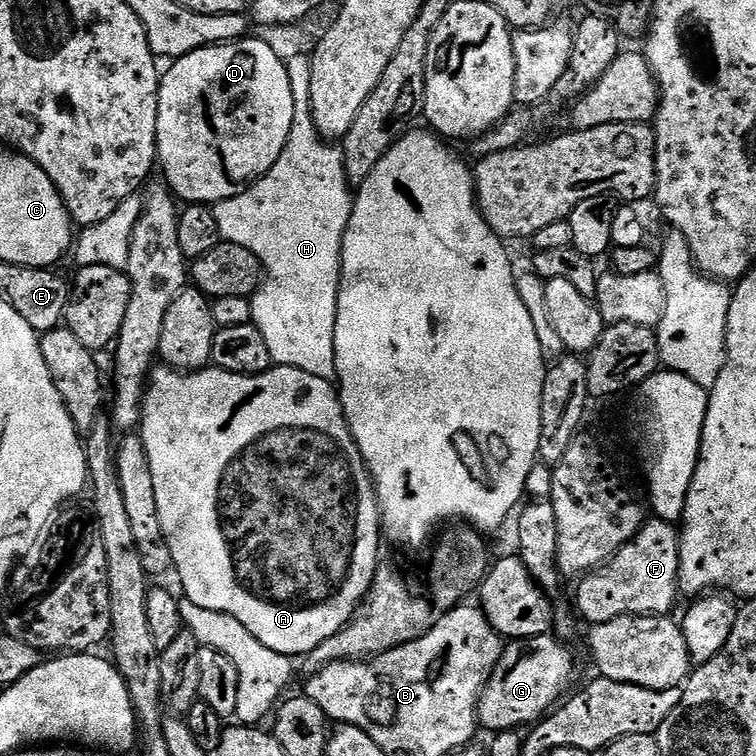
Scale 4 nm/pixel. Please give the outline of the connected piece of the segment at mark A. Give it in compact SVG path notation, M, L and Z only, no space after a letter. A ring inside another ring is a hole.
M160 366L151 373L146 384L139 432L144 439L143 451L148 453L147 475L150 477L150 496L152 492L156 523L172 554L174 572L180 575L186 599L194 602L194 606L218 610L222 614L238 618L238 622L242 622L242 626L246 626L246 630L250 630L250 634L254 634L254 638L258 638L262 646L270 646L270 650L274 650L277 656L289 658L307 657L319 644L326 642L326 638L338 634L338 630L351 622L352 615L372 588L377 568L382 564L382 523L376 486L372 483L368 465L364 463L352 437L348 419L344 417L340 405L340 393L333 381L283 366L273 366L257 376L230 374L215 366L185 373Z

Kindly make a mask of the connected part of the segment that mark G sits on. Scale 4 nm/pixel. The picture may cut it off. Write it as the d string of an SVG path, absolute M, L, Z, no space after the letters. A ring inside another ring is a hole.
M549 634L531 636L529 640L513 640L505 647L498 666L492 671L484 693L480 696L480 724L488 727L489 733L520 730L523 729L523 724L531 726L537 720L544 719L565 699L566 693L573 687L572 675L576 672L576 664L572 661L571 650L563 643L567 644L563 639Z

